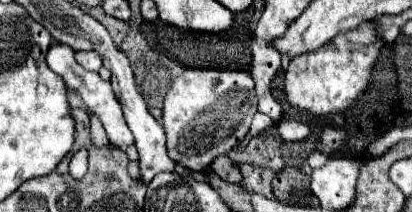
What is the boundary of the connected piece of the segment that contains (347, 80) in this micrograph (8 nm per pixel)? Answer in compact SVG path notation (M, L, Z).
M370 21L350 29L348 33L336 35L330 43L322 45L312 53L292 57L286 69L286 95L292 107L310 111L314 115L328 115L348 109L356 97L368 87L372 65L378 59L382 41L376 37Z

